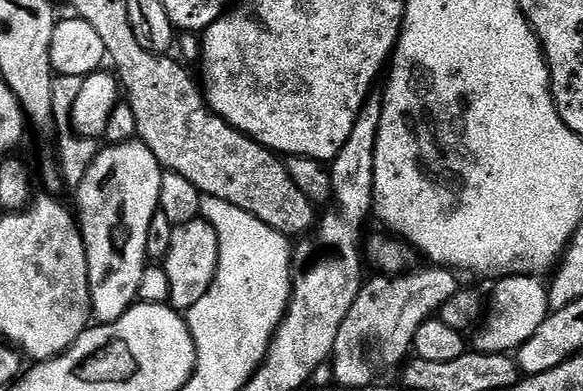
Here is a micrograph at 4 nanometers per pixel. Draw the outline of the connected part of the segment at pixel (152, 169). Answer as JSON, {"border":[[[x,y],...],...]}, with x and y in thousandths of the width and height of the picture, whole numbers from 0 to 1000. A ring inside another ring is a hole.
{"border":[[[238,361],[225,366],[196,366],[180,373],[177,381],[166,384],[161,412],[154,422],[154,432],[148,432],[148,453],[141,453],[137,476],[129,481],[130,519],[137,527],[134,537],[134,568],[137,593],[144,609],[148,627],[148,668],[151,670],[151,706],[154,708],[154,749],[158,752],[158,803],[166,829],[194,826],[202,821],[202,811],[209,811],[209,801],[216,801],[226,777],[237,765],[237,729],[244,719],[244,698],[250,680],[254,650],[250,647],[250,596],[257,596],[257,565],[264,565],[264,555],[274,537],[274,453],[278,430],[274,417],[264,402],[264,391],[257,391],[257,381],[250,381],[250,371]]]}

